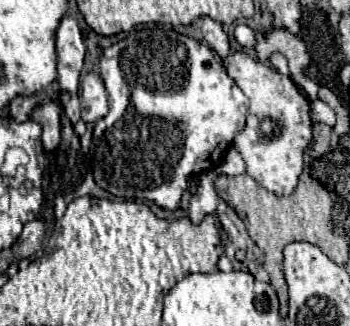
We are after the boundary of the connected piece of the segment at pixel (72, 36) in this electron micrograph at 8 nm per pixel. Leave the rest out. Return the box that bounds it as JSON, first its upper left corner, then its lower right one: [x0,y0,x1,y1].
[56,16,86,94]

